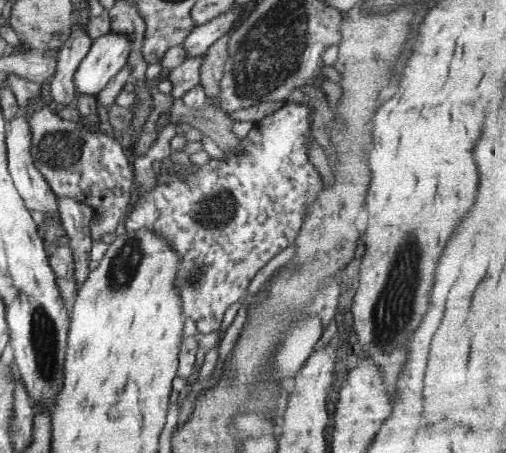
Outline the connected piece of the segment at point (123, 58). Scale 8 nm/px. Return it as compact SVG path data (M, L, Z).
M110 31L92 41L90 50L74 75L76 91L96 96L127 63L131 39Z

